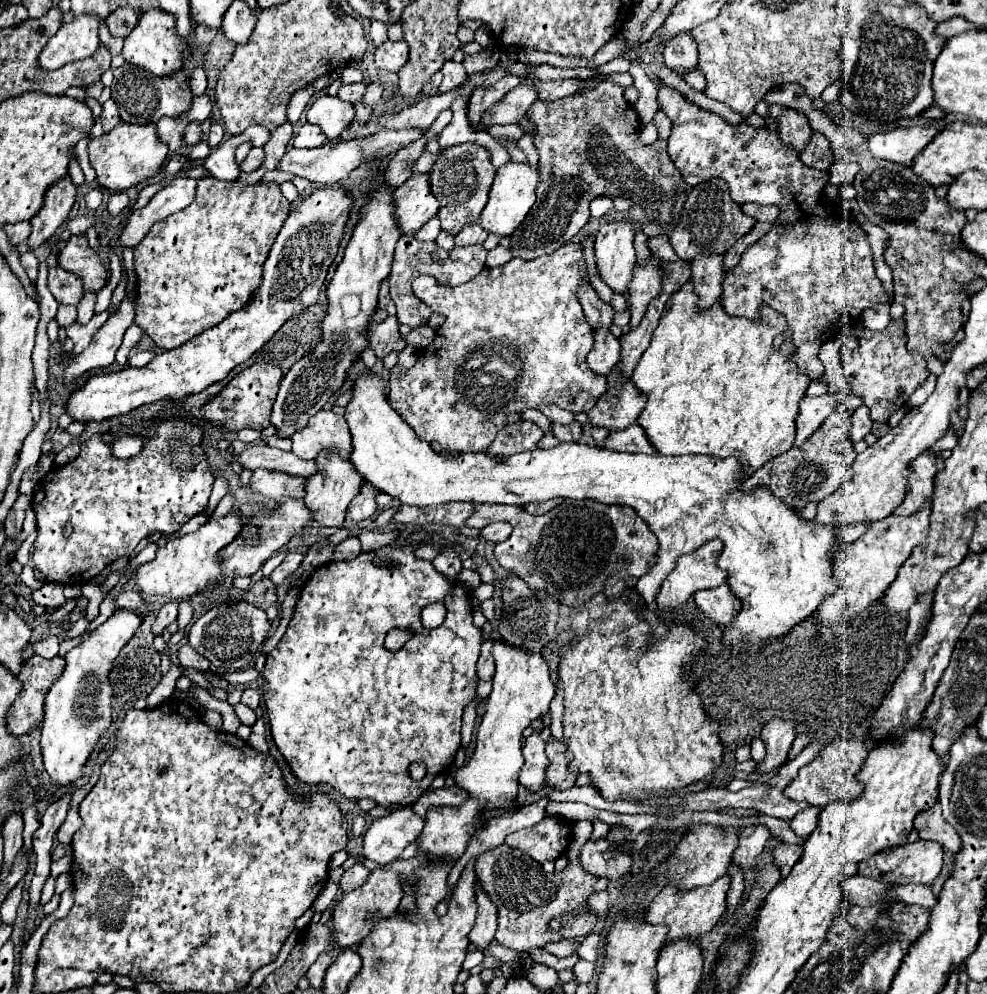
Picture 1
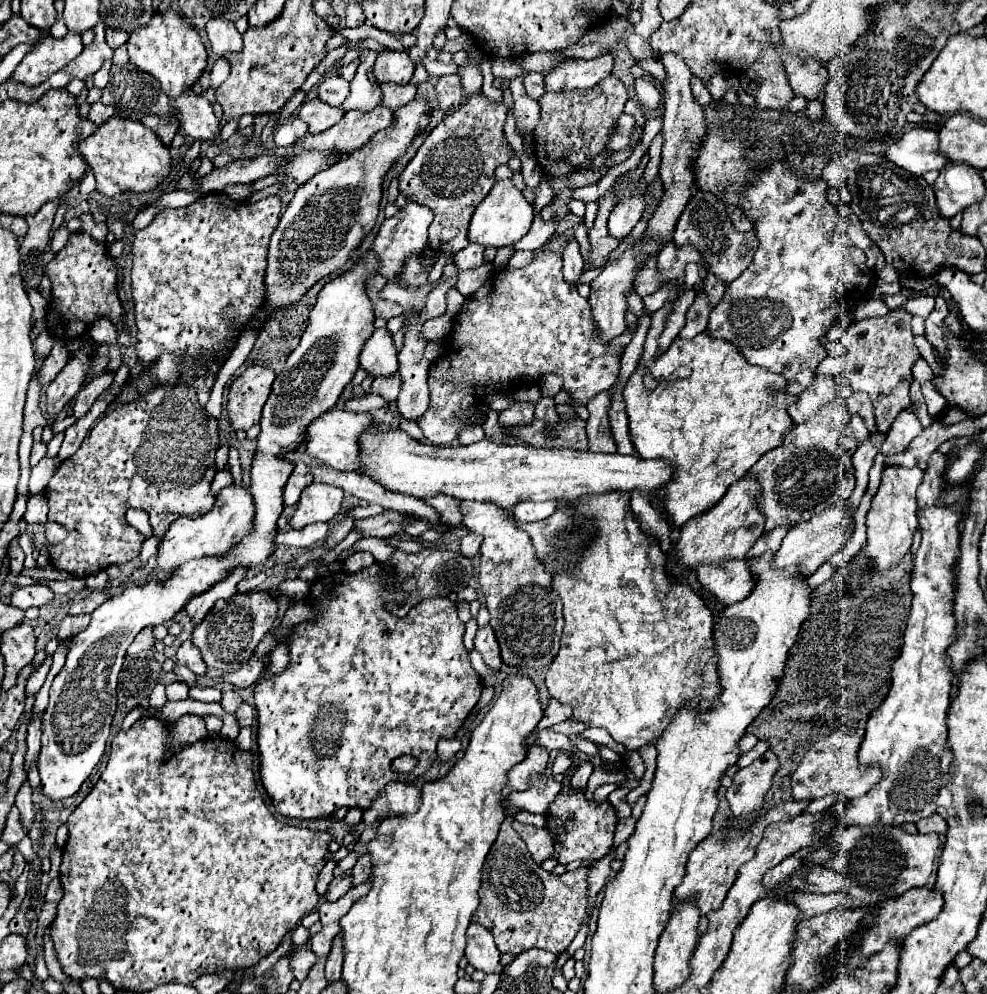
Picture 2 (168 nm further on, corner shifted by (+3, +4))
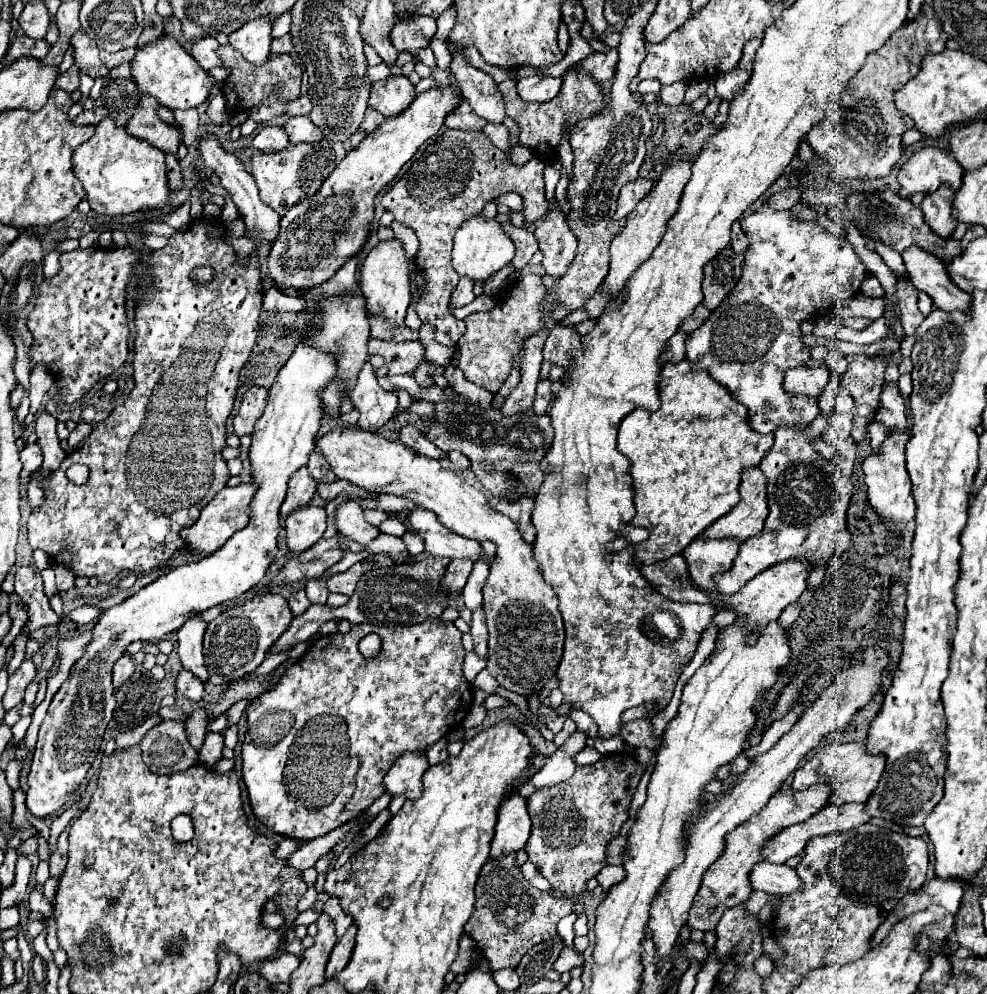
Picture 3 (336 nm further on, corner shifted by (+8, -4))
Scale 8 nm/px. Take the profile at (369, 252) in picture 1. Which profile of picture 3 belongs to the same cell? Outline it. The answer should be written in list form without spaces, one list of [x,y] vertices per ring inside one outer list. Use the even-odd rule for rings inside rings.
[[[308,340],[296,342],[292,356],[280,368],[272,388],[268,390],[264,414],[258,418],[252,432],[248,458],[256,494],[250,502],[248,526],[236,532],[214,554],[168,570],[136,594],[128,596],[124,602],[102,612],[92,628],[92,640],[84,646],[82,658],[74,662],[68,680],[54,694],[48,714],[40,726],[26,792],[26,806],[34,816],[46,818],[52,812],[62,810],[96,760],[104,730],[116,706],[112,666],[126,652],[130,642],[162,640],[166,634],[178,630],[194,612],[204,612],[216,604],[230,602],[264,578],[278,552],[278,510],[286,496],[288,478],[298,468],[306,466],[308,456],[314,450],[314,440],[324,416],[320,394],[326,390],[328,382],[336,378],[336,370],[336,356],[332,352],[316,350],[308,344]]]

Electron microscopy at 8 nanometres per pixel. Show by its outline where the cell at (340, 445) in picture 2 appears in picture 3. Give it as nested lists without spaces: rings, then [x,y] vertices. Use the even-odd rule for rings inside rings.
[[[340,426],[316,440],[320,452],[336,478],[348,480],[368,492],[396,494],[416,502],[420,508],[432,510],[444,526],[474,538],[478,542],[490,540],[498,546],[496,562],[490,564],[490,574],[482,588],[484,614],[488,622],[488,672],[506,690],[520,696],[530,696],[556,674],[564,646],[564,626],[558,612],[558,596],[544,582],[538,564],[532,558],[532,544],[526,544],[516,524],[492,510],[486,490],[468,470],[462,474],[444,470],[438,460],[414,454],[402,442],[388,440],[376,432],[360,430],[356,426]]]

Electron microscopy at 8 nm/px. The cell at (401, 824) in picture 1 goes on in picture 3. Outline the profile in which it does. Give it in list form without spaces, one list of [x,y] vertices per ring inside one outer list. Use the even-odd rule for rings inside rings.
[[[420,752],[404,754],[384,776],[384,788],[390,796],[404,794],[408,800],[416,800],[422,794],[422,774],[428,768],[428,760]]]

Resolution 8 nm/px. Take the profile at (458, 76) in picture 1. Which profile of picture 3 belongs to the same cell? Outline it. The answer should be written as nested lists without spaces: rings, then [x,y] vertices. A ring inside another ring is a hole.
[[[460,98],[458,106],[444,120],[446,128],[460,128],[460,130],[482,130],[484,124],[486,124],[484,118],[472,112],[472,106],[468,106],[466,98]]]

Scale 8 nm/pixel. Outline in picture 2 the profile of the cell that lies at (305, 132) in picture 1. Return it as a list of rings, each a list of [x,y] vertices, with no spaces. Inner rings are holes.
[[[287,118],[287,120],[279,120],[275,130],[273,130],[273,142],[275,146],[293,146],[293,142],[297,142],[297,138],[303,138],[307,134],[307,126],[305,122],[301,122],[299,118]]]

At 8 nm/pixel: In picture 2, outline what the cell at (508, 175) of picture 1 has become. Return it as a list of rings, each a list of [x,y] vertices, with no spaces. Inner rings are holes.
[[[501,180],[493,186],[493,190],[485,196],[485,200],[473,212],[467,238],[471,242],[481,244],[483,248],[513,246],[529,232],[531,220],[533,220],[533,206],[523,198],[523,194],[513,186],[511,180]]]

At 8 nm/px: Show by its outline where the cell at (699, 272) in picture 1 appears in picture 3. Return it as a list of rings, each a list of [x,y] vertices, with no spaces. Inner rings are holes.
[[[676,332],[676,334],[668,340],[668,346],[666,346],[664,354],[660,356],[660,360],[662,360],[662,362],[670,362],[670,360],[672,360],[672,362],[680,362],[680,360],[684,360],[686,338],[688,338],[688,334]]]

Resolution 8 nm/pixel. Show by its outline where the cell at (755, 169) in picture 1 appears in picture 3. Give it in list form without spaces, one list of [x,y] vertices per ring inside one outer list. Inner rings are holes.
[[[762,204],[740,224],[750,240],[742,266],[744,288],[740,278],[722,306],[688,336],[686,358],[694,368],[708,370],[738,402],[748,406],[750,426],[760,434],[774,432],[784,424],[806,426],[820,414],[817,400],[805,396],[792,398],[782,388],[786,370],[804,366],[810,360],[810,350],[778,350],[778,330],[786,330],[786,316],[782,316],[782,310],[786,310],[786,286],[790,292],[788,308],[806,320],[814,312],[828,310],[858,294],[860,284],[870,272],[846,238],[830,234],[818,222],[802,222],[790,210],[778,212],[770,204]],[[772,304],[780,304],[780,314]],[[770,312],[776,314],[770,316]]]

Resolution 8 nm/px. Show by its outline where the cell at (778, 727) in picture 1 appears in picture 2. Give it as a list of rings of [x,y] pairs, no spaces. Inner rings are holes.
[[[765,752],[761,760],[755,760],[751,766],[741,768],[733,776],[733,784],[725,796],[737,818],[749,820],[761,814],[765,794],[771,788],[771,778],[777,770],[777,756],[773,752]]]

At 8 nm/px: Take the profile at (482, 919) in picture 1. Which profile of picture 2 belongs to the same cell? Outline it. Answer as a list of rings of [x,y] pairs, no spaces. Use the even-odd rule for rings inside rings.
[[[469,924],[467,928],[467,948],[465,956],[475,970],[483,970],[485,974],[503,974],[501,954],[493,942],[493,936],[477,924]]]

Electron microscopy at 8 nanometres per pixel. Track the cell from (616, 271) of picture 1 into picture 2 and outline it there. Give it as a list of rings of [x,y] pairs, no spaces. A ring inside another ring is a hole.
[[[633,192],[631,196],[621,198],[609,216],[609,234],[617,240],[623,240],[641,220],[645,206],[647,202],[643,192]]]

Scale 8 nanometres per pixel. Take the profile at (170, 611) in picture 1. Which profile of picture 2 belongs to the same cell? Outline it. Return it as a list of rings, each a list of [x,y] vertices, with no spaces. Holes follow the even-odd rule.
[[[147,626],[145,630],[141,630],[139,634],[137,634],[137,638],[133,640],[133,644],[129,646],[129,650],[127,650],[127,654],[129,656],[133,656],[133,654],[139,654],[139,652],[143,652],[143,650],[149,650],[151,646],[153,646],[153,636],[151,636],[151,626]]]

